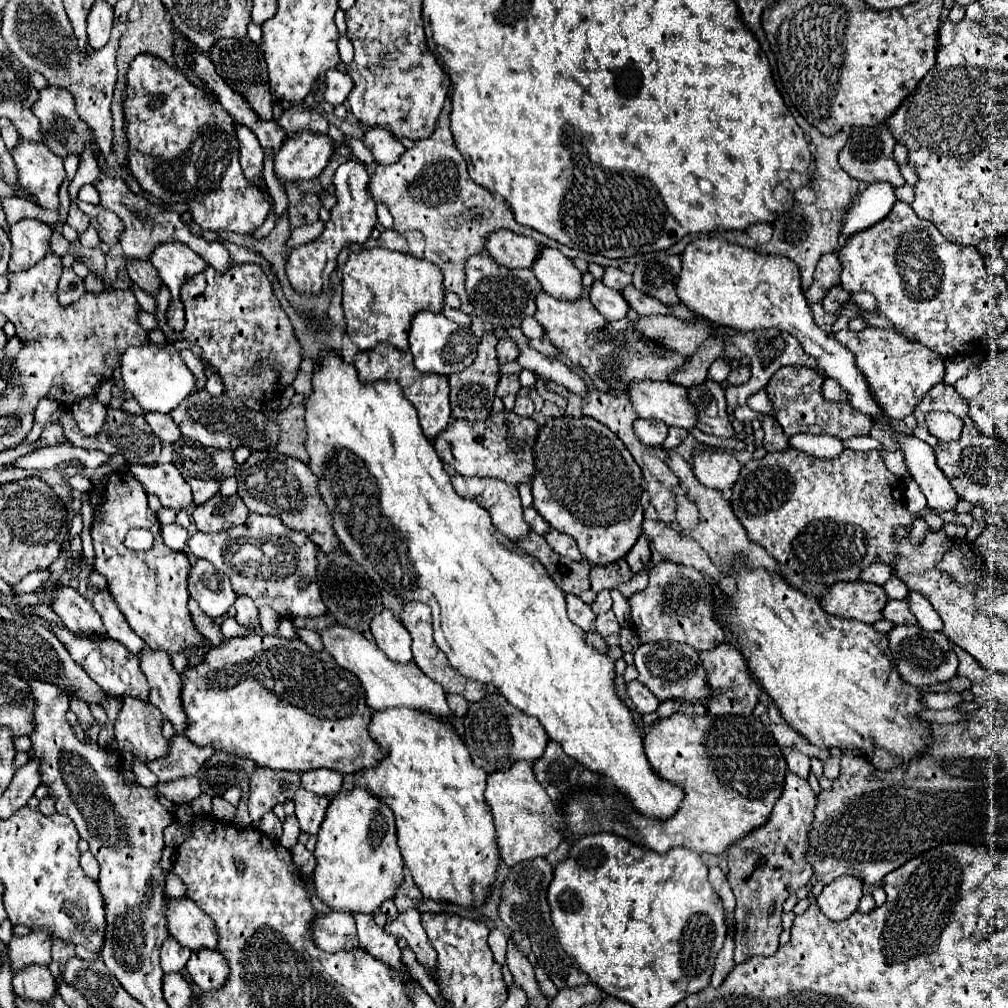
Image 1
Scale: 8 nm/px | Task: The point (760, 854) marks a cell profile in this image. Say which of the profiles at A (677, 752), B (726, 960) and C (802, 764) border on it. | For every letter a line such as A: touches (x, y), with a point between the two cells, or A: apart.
A: touches (763, 823)
B: touches (733, 949)
C: touches (797, 775)

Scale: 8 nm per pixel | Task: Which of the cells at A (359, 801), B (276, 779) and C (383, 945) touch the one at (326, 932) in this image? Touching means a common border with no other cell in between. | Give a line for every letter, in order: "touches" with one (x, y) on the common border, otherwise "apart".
A: touches (343, 911)
B: apart
C: touches (356, 930)

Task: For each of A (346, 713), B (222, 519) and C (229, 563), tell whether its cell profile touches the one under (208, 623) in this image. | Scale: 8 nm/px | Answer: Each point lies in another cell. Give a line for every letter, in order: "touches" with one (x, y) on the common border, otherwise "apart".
A: touches (220, 645)
B: apart
C: apart

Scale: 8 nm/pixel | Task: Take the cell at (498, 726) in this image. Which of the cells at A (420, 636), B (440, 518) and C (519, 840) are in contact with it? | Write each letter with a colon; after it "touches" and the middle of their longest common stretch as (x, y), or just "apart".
A: touches (482, 698)
B: touches (525, 713)
C: touches (510, 766)

